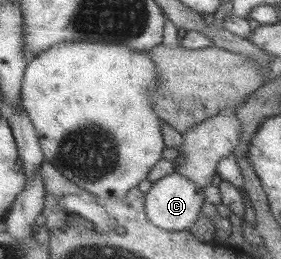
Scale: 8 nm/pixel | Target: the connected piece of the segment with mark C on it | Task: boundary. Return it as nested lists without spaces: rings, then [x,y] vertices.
[[[172,171],[172,175],[155,181],[147,192],[147,214],[152,222],[167,231],[182,232],[196,225],[203,215],[206,191],[189,177]]]

